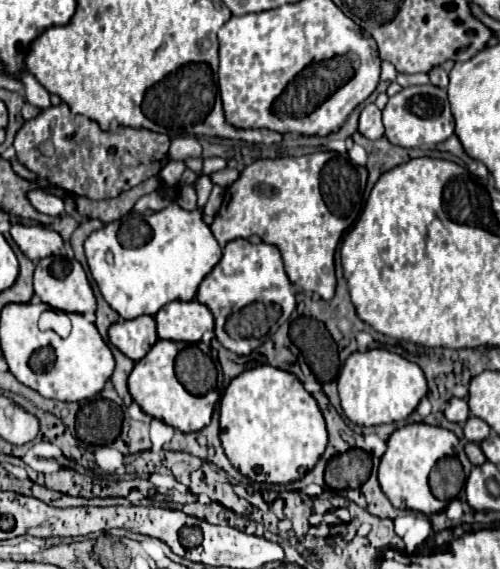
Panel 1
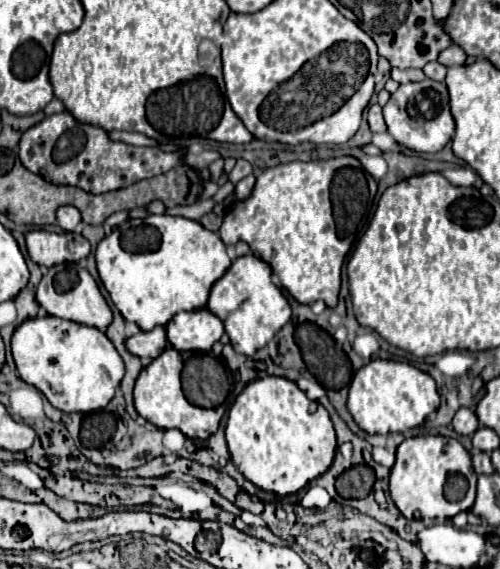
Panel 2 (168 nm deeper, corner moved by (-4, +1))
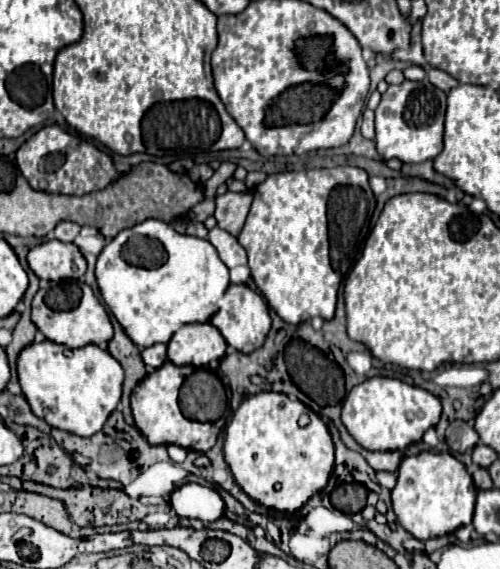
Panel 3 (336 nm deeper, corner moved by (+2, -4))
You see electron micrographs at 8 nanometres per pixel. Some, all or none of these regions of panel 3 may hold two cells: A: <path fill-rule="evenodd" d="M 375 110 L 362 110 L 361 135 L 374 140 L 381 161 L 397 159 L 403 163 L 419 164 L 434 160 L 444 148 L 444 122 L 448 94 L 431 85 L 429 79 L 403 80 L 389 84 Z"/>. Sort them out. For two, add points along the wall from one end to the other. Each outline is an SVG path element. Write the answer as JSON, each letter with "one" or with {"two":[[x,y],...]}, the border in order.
{"A":{"two":[[374,110],[374,125],[374,139]]}}

